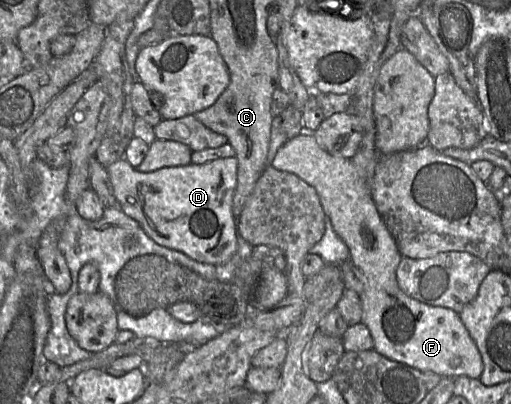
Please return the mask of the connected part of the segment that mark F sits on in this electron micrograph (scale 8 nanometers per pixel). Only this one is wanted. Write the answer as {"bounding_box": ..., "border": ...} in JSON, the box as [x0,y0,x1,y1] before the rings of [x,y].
{"bounding_box":[272,132,483,379],"border":[[[306,132],[288,139],[277,151],[272,166],[295,174],[314,187],[325,215],[347,245],[350,258],[364,278],[364,290],[359,295],[362,323],[370,331],[373,349],[388,359],[422,372],[479,379],[483,372],[482,357],[459,313],[422,303],[400,289],[396,270],[403,256],[377,210],[371,190],[352,160],[328,153],[319,146],[313,133]]]}

